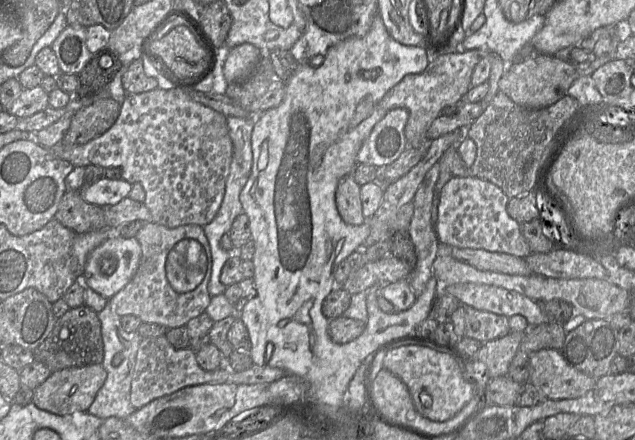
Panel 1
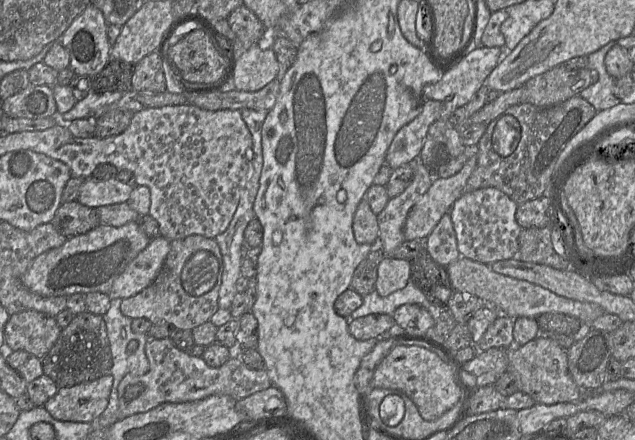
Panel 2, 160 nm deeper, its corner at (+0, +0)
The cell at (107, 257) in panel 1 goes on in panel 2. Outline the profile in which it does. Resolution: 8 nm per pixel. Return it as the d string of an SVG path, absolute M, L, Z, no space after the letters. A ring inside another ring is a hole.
M164 237L151 239L147 247L115 280L108 293L109 297L129 298L148 287L159 274L169 251L168 239Z

